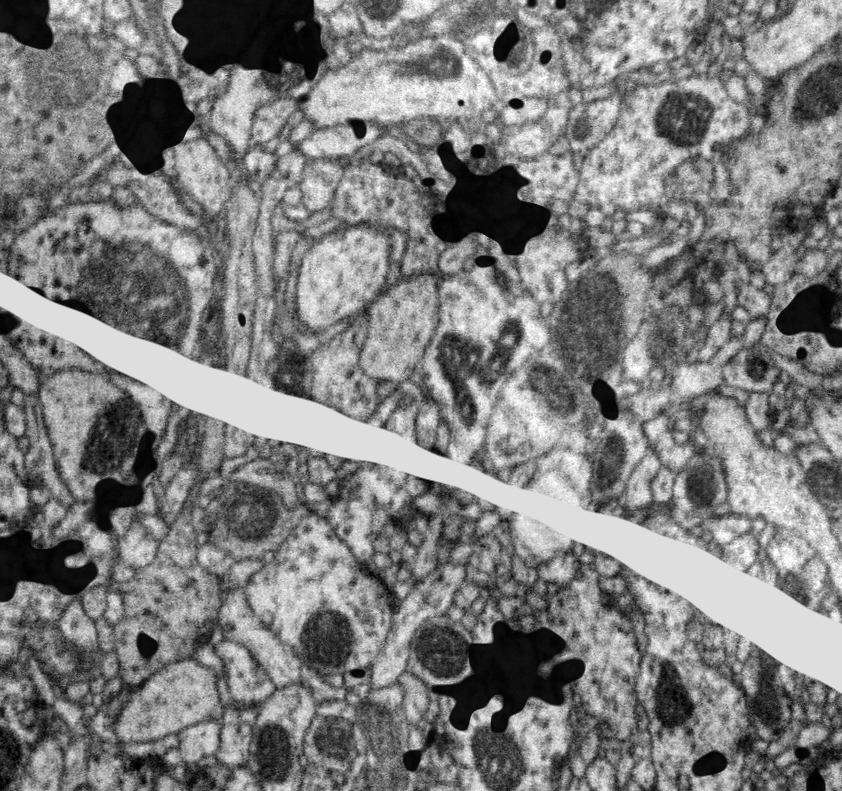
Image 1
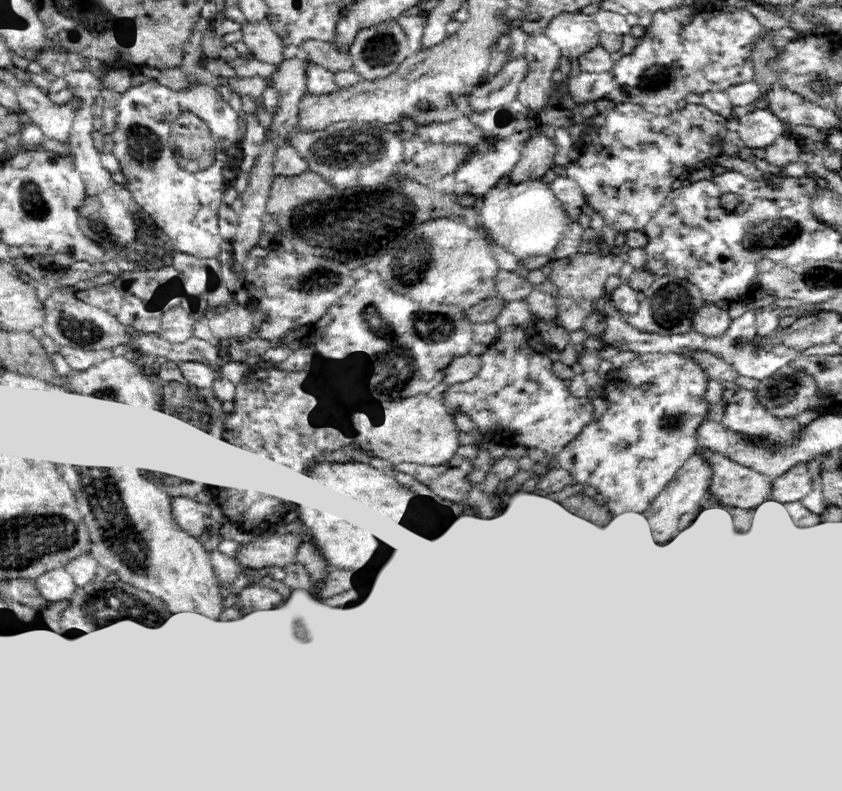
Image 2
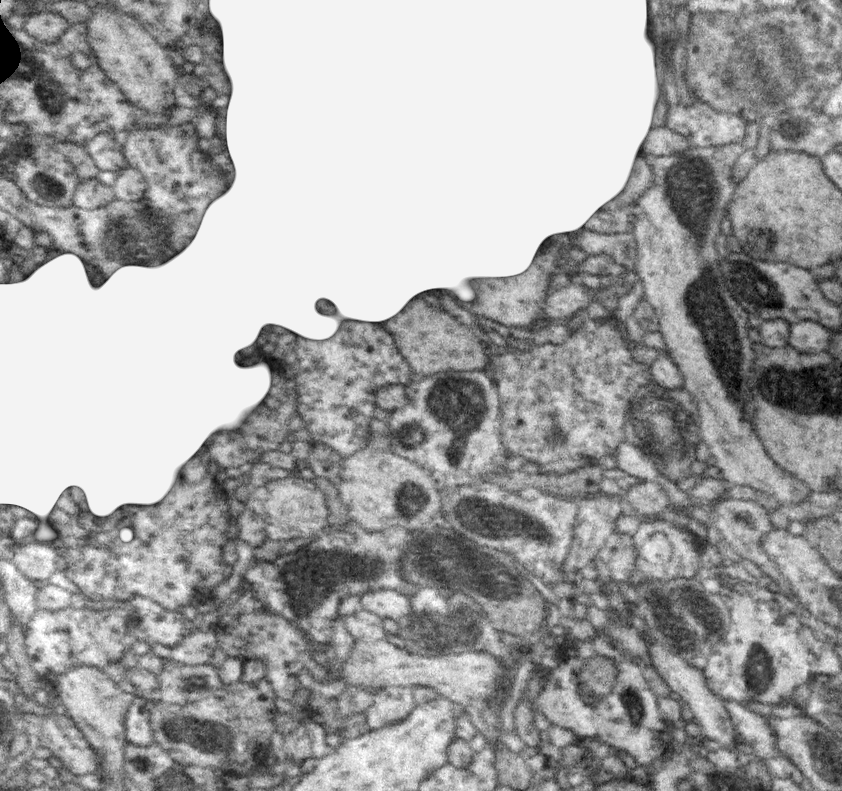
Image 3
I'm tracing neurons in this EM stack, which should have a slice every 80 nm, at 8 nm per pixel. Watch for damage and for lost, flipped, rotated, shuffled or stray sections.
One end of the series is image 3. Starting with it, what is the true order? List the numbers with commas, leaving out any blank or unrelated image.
3, 2, 1

